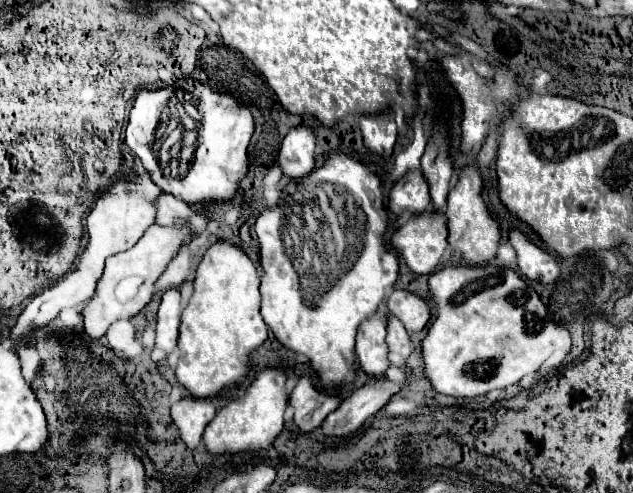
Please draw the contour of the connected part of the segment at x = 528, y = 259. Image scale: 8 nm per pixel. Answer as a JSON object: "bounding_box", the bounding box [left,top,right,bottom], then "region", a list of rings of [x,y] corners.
{"bounding_box":[509,230,559,284],"region":[[[513,230],[509,236],[509,242],[517,250],[519,270],[529,282],[537,280],[541,284],[551,284],[557,280],[559,264],[553,254],[533,244],[521,230]]]}

